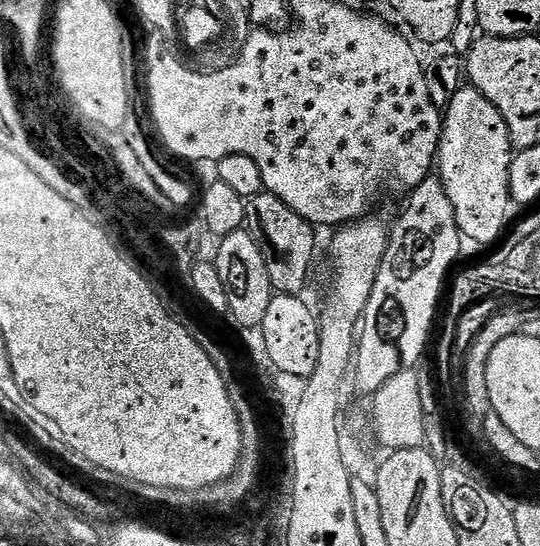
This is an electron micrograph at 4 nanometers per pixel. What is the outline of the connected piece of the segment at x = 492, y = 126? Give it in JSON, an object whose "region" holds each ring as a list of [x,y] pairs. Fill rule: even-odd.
{"region":[[[461,88],[443,110],[435,173],[454,208],[462,238],[492,246],[506,232],[505,216],[511,210],[509,168],[514,152],[503,115],[478,89]]]}

